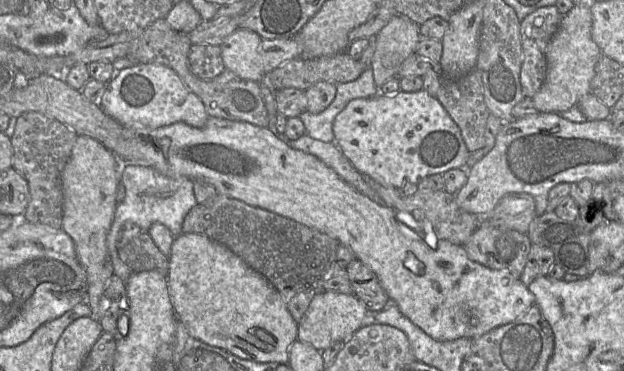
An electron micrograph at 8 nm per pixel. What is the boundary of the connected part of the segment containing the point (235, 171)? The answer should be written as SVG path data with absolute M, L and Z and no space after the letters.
M212 116L208 117L206 125L203 128L192 127L184 122L176 122L168 126L154 129L124 127L122 136L116 142L116 147L112 152L117 156L118 164L122 166L122 170L126 165L140 165L152 167L162 174L173 178L186 177L192 181L203 181L207 184L213 185L220 194L241 200L248 205L259 207L290 218L336 239L340 244L348 247L353 252L356 259L360 260L374 272L381 286L387 293L391 303L397 305L404 316L437 341L451 341L462 337L470 339L479 337L496 327L515 321L519 316L526 313L533 305L535 305L534 295L530 292L528 287L525 286L519 278L515 278L509 270L494 270L474 262L468 258L463 246L452 244L446 240L439 240L437 242L437 248L431 249L425 241L416 234L416 232L409 229L400 221L397 221L396 214L393 210L388 207L381 206L365 195L359 193L341 179L334 170L328 167L320 159L301 150L293 149L288 144L277 138L267 127L259 127L248 122L232 121Z

